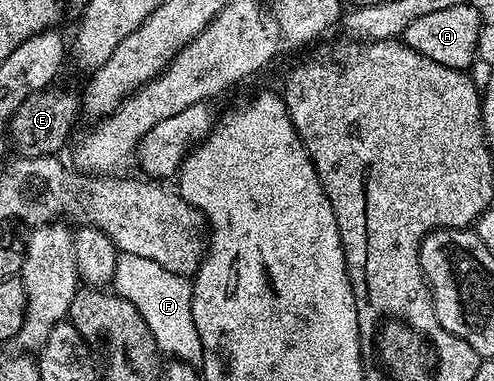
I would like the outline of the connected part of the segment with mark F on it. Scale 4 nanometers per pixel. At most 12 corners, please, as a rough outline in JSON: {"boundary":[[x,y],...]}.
{"boundary":[[122,253],[112,285],[163,354],[201,362],[187,278]]}

